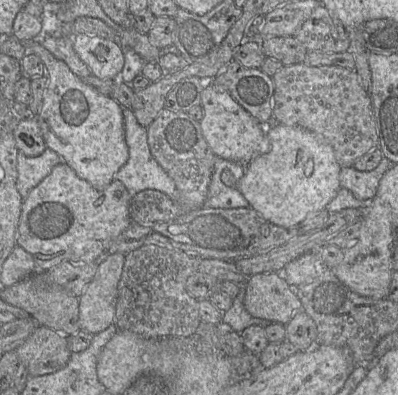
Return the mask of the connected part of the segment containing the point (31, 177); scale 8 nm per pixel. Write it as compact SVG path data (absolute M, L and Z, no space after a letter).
M48 147L40 156L34 158L18 152L16 186L22 200L24 201L30 191L38 186L60 163L64 163L63 159Z

